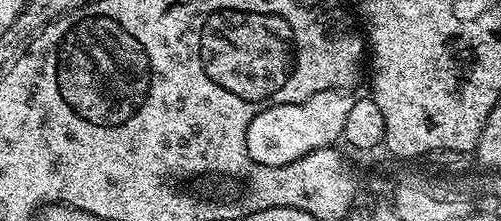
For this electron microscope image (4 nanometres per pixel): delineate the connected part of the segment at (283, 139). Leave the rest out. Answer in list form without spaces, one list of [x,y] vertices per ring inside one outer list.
[[[330,88],[313,94],[299,104],[275,104],[272,108],[261,110],[253,122],[249,122],[247,131],[247,149],[253,162],[261,162],[261,166],[281,166],[297,161],[313,150],[332,147],[343,135],[345,118],[349,118],[349,110],[353,110],[353,96],[350,91]]]

